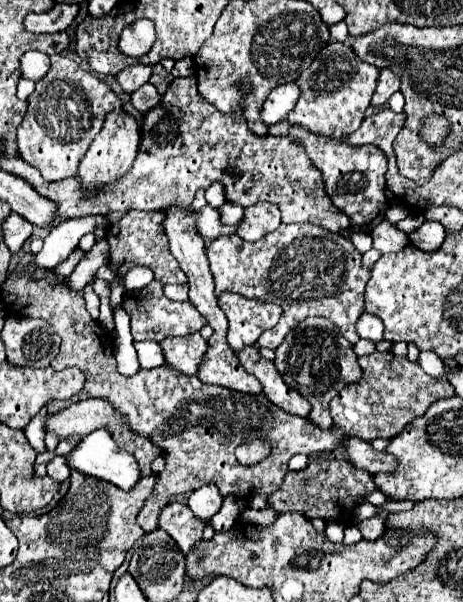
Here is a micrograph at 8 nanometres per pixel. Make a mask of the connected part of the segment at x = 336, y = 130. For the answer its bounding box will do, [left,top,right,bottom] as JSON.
[287,42,381,138]

